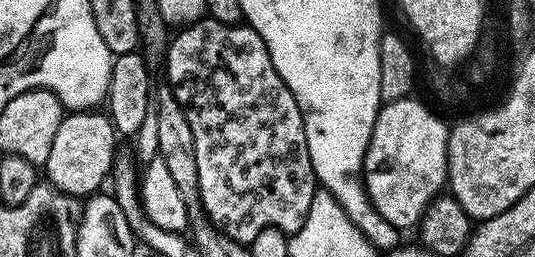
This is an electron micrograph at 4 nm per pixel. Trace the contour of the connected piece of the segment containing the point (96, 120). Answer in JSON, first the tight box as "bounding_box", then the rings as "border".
{"bounding_box":[42,111,118,199],"border":[[[72,111],[62,119],[50,146],[50,159],[42,166],[47,184],[77,199],[87,199],[105,188],[116,164],[118,134],[104,111]]]}

